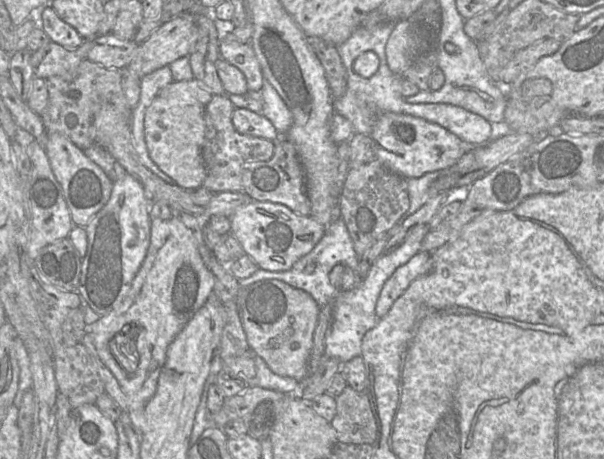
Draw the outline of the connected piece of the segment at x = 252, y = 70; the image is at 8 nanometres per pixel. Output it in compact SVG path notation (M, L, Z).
M222 29L219 42L220 59L234 65L244 74L249 92L260 92L265 79L251 45L233 40L229 36L229 30Z

